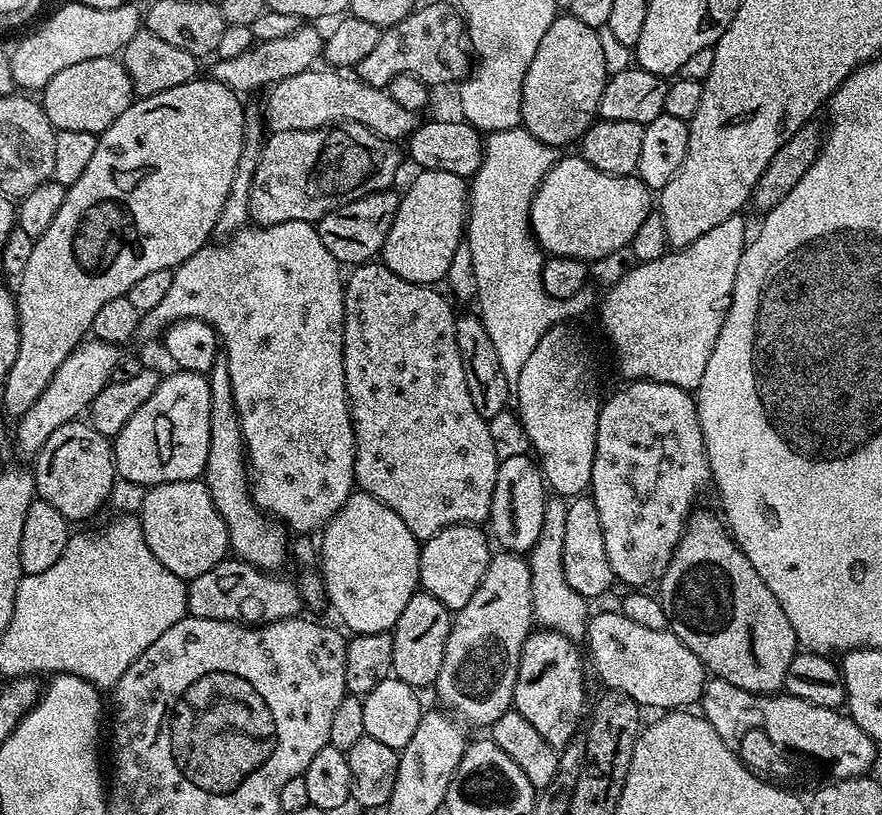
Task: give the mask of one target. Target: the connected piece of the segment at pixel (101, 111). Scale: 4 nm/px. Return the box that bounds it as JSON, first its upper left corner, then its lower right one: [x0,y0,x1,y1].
[42,58,134,134]

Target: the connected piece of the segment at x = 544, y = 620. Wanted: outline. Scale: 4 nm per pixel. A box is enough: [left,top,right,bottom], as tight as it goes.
[527,498,590,642]

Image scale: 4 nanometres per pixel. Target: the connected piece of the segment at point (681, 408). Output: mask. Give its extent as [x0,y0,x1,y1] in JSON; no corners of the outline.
[590,380,712,586]

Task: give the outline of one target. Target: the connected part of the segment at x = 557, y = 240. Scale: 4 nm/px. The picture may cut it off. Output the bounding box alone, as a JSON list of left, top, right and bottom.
[529,154,654,262]

